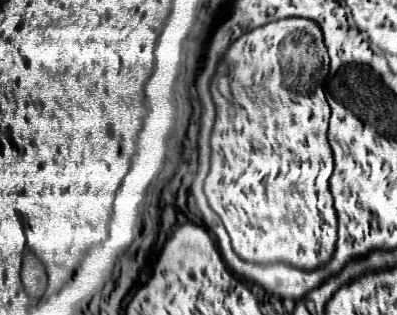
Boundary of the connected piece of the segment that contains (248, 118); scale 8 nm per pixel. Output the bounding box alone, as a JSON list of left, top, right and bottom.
[205,20,337,270]

